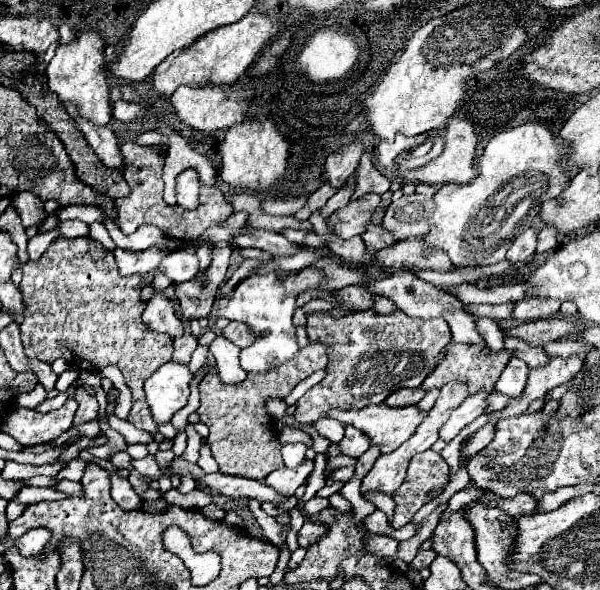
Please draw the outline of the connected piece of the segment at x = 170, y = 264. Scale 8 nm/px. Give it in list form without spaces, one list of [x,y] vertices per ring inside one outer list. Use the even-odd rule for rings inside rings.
[[[189,244],[183,250],[177,250],[177,252],[171,252],[169,256],[165,256],[157,268],[153,268],[151,272],[141,276],[143,278],[141,288],[149,286],[157,274],[165,274],[173,282],[187,282],[187,280],[195,278],[197,270],[199,270],[199,260],[197,260],[195,250],[197,250],[197,244]]]

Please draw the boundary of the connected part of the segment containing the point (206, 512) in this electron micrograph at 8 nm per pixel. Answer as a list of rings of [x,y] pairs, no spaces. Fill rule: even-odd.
[[[209,504],[209,506],[205,506],[205,508],[201,510],[201,514],[203,514],[205,518],[209,518],[209,520],[223,520],[225,514],[227,514],[227,510],[225,510],[225,506]]]

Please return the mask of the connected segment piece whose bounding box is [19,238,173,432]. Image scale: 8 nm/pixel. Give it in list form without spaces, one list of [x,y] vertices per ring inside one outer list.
[[[57,238],[37,262],[23,264],[23,302],[25,302],[25,318],[21,322],[21,344],[25,348],[27,358],[37,358],[41,362],[51,364],[57,358],[63,358],[71,368],[79,368],[83,372],[99,372],[101,368],[115,364],[125,384],[133,392],[133,406],[129,412],[129,422],[145,432],[157,432],[157,424],[151,418],[151,412],[145,402],[143,382],[165,362],[171,360],[173,340],[167,334],[155,334],[147,330],[141,320],[145,304],[139,300],[139,276],[121,276],[117,272],[117,264],[113,252],[95,252],[93,238]]]

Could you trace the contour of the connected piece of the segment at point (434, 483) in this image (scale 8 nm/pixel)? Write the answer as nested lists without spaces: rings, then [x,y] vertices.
[[[425,450],[411,458],[411,466],[407,468],[407,478],[403,486],[399,486],[399,494],[395,494],[395,514],[391,518],[393,528],[401,528],[413,520],[413,516],[431,502],[431,492],[437,488],[445,488],[449,484],[451,468],[441,458],[441,454],[433,450]]]

